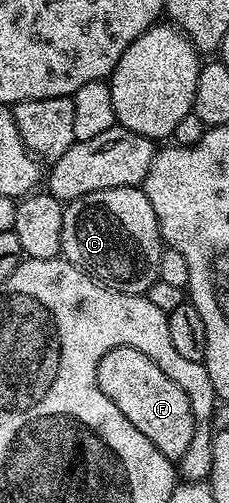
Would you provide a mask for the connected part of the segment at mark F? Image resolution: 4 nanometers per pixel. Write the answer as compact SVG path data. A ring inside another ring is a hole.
M111 348L111 352L107 352L99 360L97 383L101 391L119 408L119 412L123 412L123 416L127 416L127 420L131 420L131 424L135 424L135 428L139 428L139 432L143 432L143 436L147 436L147 440L151 440L151 444L155 444L155 448L163 452L163 456L174 460L185 457L195 429L193 409L183 388L179 388L179 384L175 384L175 380L160 370L155 362L135 348Z

